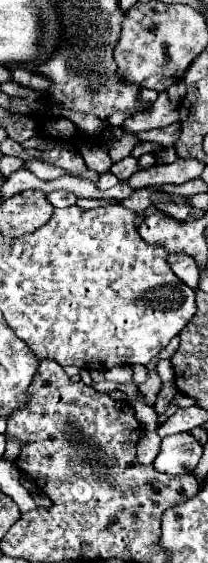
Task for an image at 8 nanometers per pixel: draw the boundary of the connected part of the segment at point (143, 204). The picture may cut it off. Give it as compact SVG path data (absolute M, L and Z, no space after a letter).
M143 188L140 191L136 191L133 196L124 199L119 203L119 205L134 210L134 211L144 211L146 208L152 205L150 200L150 194L153 188Z

